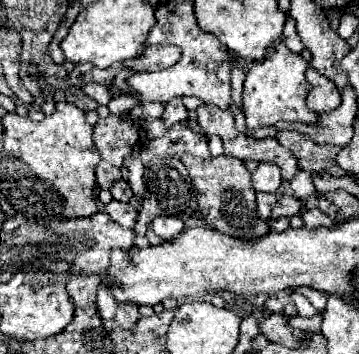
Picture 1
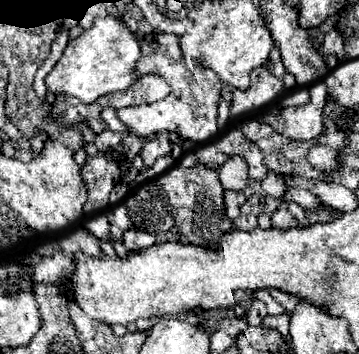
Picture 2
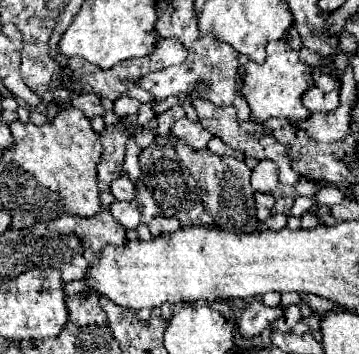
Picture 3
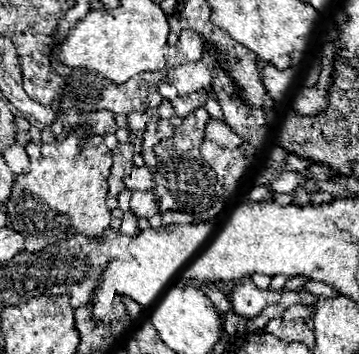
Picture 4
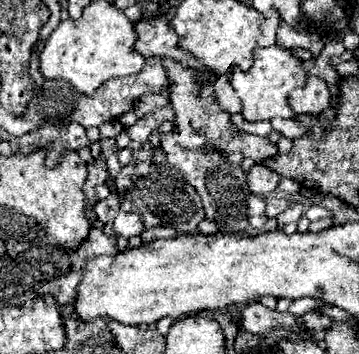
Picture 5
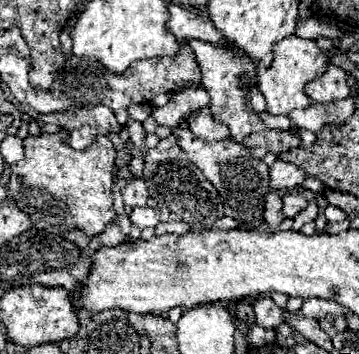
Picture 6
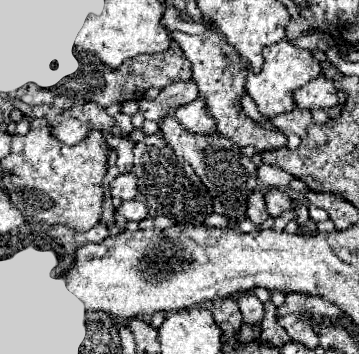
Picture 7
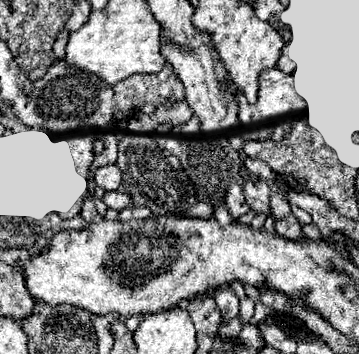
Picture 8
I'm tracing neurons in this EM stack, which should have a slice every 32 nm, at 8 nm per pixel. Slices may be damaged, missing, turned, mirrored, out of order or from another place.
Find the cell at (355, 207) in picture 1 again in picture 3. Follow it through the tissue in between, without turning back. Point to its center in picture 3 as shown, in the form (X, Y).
(330, 196)

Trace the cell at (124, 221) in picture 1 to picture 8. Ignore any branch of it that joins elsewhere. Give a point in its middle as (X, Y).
(119, 200)

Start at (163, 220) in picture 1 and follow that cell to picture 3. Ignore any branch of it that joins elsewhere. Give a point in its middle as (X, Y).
(161, 225)

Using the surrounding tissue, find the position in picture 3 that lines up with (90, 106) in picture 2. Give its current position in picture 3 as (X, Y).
(106, 72)

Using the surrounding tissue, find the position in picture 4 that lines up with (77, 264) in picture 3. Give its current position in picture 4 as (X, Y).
(88, 284)

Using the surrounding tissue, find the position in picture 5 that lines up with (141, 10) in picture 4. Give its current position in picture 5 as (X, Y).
(102, 20)

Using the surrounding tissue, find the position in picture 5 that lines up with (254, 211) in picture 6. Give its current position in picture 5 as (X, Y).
(236, 214)

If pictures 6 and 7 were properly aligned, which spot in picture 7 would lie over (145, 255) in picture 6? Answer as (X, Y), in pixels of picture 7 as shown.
(131, 252)

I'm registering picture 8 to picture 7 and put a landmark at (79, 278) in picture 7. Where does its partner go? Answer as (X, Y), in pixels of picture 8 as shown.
(57, 265)

